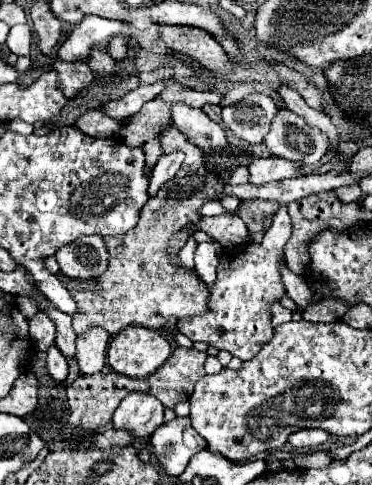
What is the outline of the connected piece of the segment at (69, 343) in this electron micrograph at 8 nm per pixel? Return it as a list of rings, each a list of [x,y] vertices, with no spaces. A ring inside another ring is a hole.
[[[38,303],[40,309],[44,309],[50,317],[54,317],[54,321],[58,321],[56,325],[56,347],[66,355],[72,357],[76,353],[74,341],[76,341],[76,333],[72,331],[72,317],[66,317],[62,311],[56,311],[52,305],[44,305]]]

